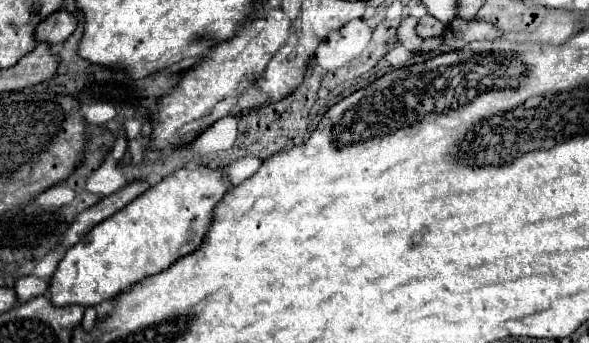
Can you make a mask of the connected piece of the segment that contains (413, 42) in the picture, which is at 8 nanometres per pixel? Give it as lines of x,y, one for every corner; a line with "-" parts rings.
407,16
407,18
399,24
399,28
397,28
397,38
399,38
399,42
401,42
405,48
409,48
413,54
419,54
419,52
423,52
423,48
421,48
421,46
423,46
423,38
417,36
415,26
417,26
417,18

